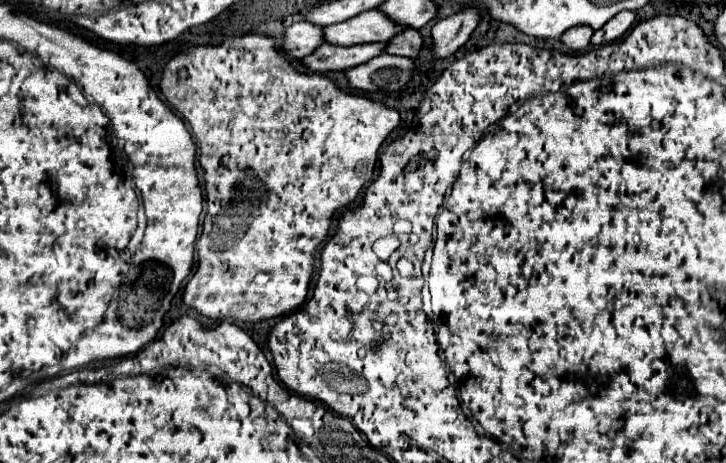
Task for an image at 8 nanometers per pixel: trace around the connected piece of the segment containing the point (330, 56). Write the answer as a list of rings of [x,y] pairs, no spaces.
[[[388,42],[378,44],[356,44],[356,46],[338,46],[338,44],[322,44],[306,56],[302,62],[316,72],[332,72],[332,70],[348,70],[362,62],[368,62],[380,56],[386,50]]]

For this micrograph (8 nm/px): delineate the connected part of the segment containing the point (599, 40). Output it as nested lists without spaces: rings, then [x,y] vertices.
[[[632,10],[618,12],[612,20],[608,20],[600,30],[594,32],[592,44],[600,46],[600,44],[610,44],[610,42],[622,38],[630,30],[630,26],[634,24],[634,20],[636,20],[636,12],[632,12]]]

